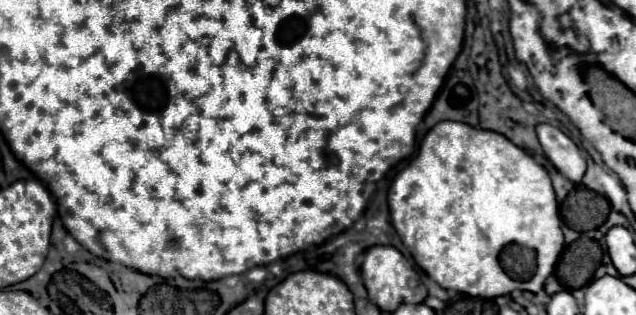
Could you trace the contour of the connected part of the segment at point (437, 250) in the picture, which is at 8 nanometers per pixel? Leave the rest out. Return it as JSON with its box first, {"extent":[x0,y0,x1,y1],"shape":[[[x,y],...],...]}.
{"extent":[388,122,565,298],"shape":[[[438,122],[424,136],[418,156],[410,160],[410,164],[396,176],[394,184],[390,186],[388,204],[392,226],[396,228],[404,246],[410,250],[416,264],[442,288],[464,292],[468,296],[496,298],[510,294],[516,288],[530,292],[542,290],[544,280],[554,272],[565,247],[560,228],[562,219],[559,203],[556,202],[548,172],[506,136],[492,130],[474,128],[464,122]]]}

